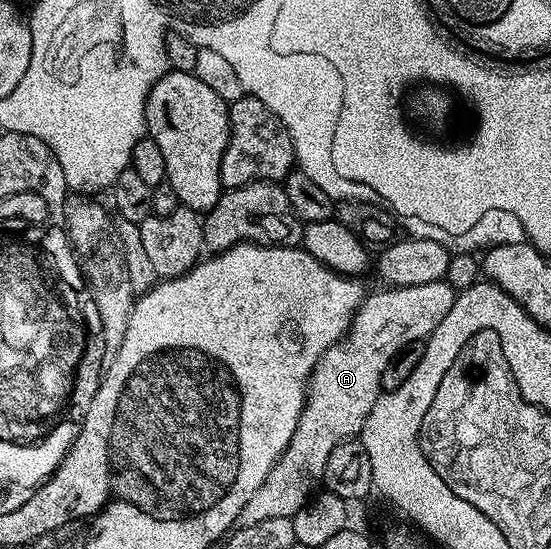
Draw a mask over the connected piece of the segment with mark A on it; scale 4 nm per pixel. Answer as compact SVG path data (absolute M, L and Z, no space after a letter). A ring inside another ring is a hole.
M446 280L418 283L414 287L390 286L382 290L373 296L372 293L365 295L343 340L330 346L314 366L298 426L286 450L276 459L270 474L266 474L266 482L262 482L262 486L254 490L250 502L242 506L242 514L236 519L239 527L254 526L270 518L291 518L309 502L324 479L330 450L344 440L359 437L362 432L371 407L382 393L380 379L387 363L402 346L429 337L450 312L457 297L456 290Z

